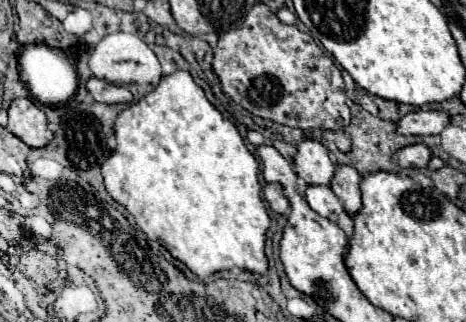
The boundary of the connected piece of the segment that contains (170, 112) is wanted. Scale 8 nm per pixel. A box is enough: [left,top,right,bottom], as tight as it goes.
[102,70,270,278]

